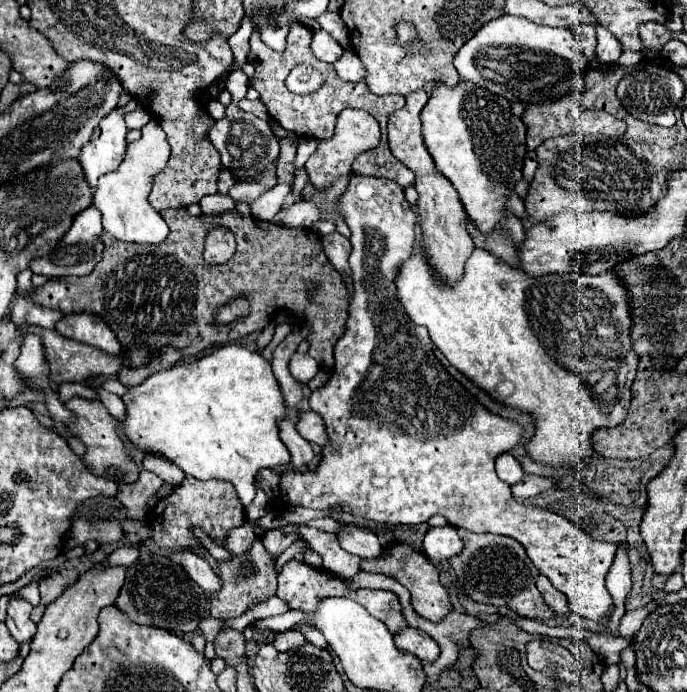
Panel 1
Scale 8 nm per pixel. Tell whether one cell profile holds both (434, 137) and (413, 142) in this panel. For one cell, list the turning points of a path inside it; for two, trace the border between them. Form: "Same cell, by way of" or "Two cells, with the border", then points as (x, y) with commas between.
Two cells, with the border (429, 89), (429, 100), (420, 114), (425, 147), (429, 150), (429, 155), (433, 158), (439, 173), (442, 173), (457, 190), (459, 199), (466, 211)

